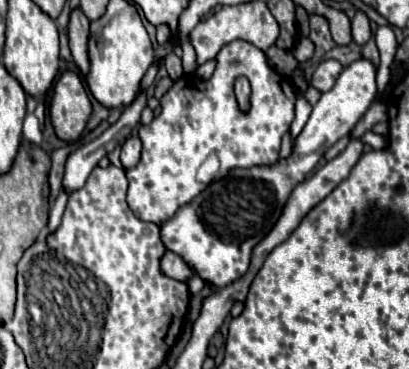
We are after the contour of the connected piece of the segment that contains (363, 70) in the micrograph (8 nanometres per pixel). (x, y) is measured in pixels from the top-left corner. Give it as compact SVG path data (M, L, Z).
M365 59L347 65L341 71L341 75L337 77L337 83L333 85L333 89L329 89L327 93L321 93L321 99L313 105L309 121L305 123L303 131L295 137L289 157L279 159L273 165L257 165L257 167L249 167L249 169L231 169L225 177L209 183L191 203L179 207L177 213L169 221L159 225L161 241L163 241L165 249L179 255L203 281L207 281L215 287L227 287L233 281L237 281L239 277L243 277L249 269L253 247L259 241L263 241L263 237L273 229L273 225L281 217L281 211L283 211L291 191L295 189L295 185L305 181L305 177L313 171L313 167L323 159L325 151L331 145L335 145L343 135L347 135L357 125L357 121L363 117L363 113L369 109L369 105L373 103L375 91L377 91L375 71L377 71L375 65L371 61L365 61Z

